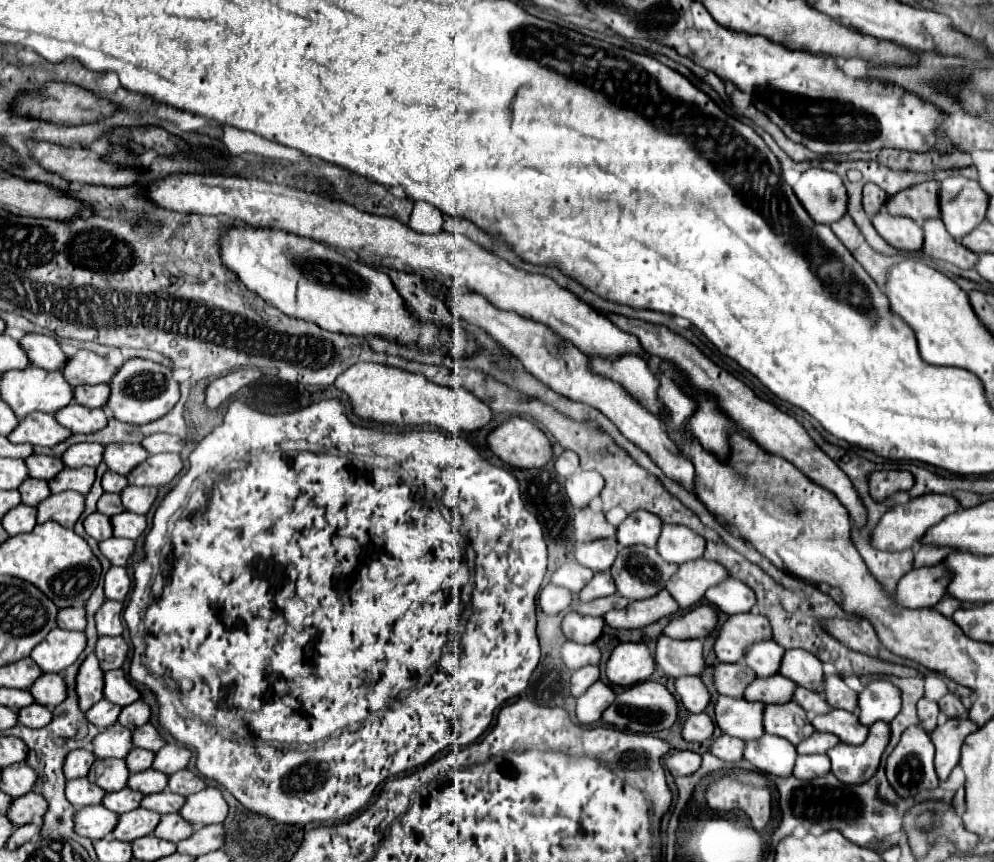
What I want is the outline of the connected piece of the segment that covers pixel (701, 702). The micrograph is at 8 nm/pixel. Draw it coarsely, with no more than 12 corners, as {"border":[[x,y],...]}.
{"border":[[698,676],[674,680],[688,712],[706,710],[710,694]]}

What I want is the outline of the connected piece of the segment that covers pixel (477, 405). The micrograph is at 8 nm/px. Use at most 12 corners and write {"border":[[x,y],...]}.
{"border":[[358,362],[334,384],[360,418],[462,436],[492,410],[464,388]]}

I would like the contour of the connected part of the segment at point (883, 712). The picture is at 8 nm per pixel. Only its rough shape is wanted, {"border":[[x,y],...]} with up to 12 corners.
{"border":[[872,680],[858,694],[860,724],[890,722],[900,690]]}

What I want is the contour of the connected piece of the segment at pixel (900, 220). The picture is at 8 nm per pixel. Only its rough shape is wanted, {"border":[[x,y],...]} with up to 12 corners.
{"border":[[886,210],[872,216],[876,232],[894,248],[920,250],[922,228]]}

